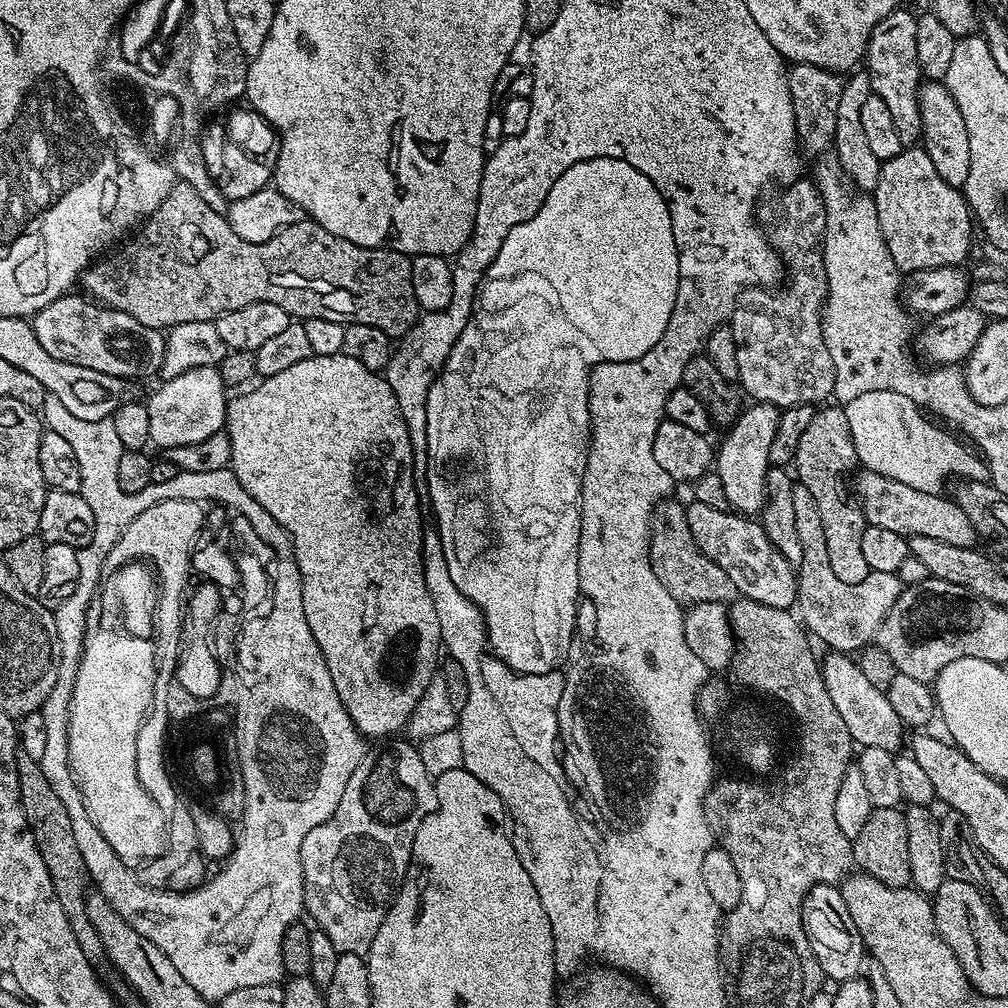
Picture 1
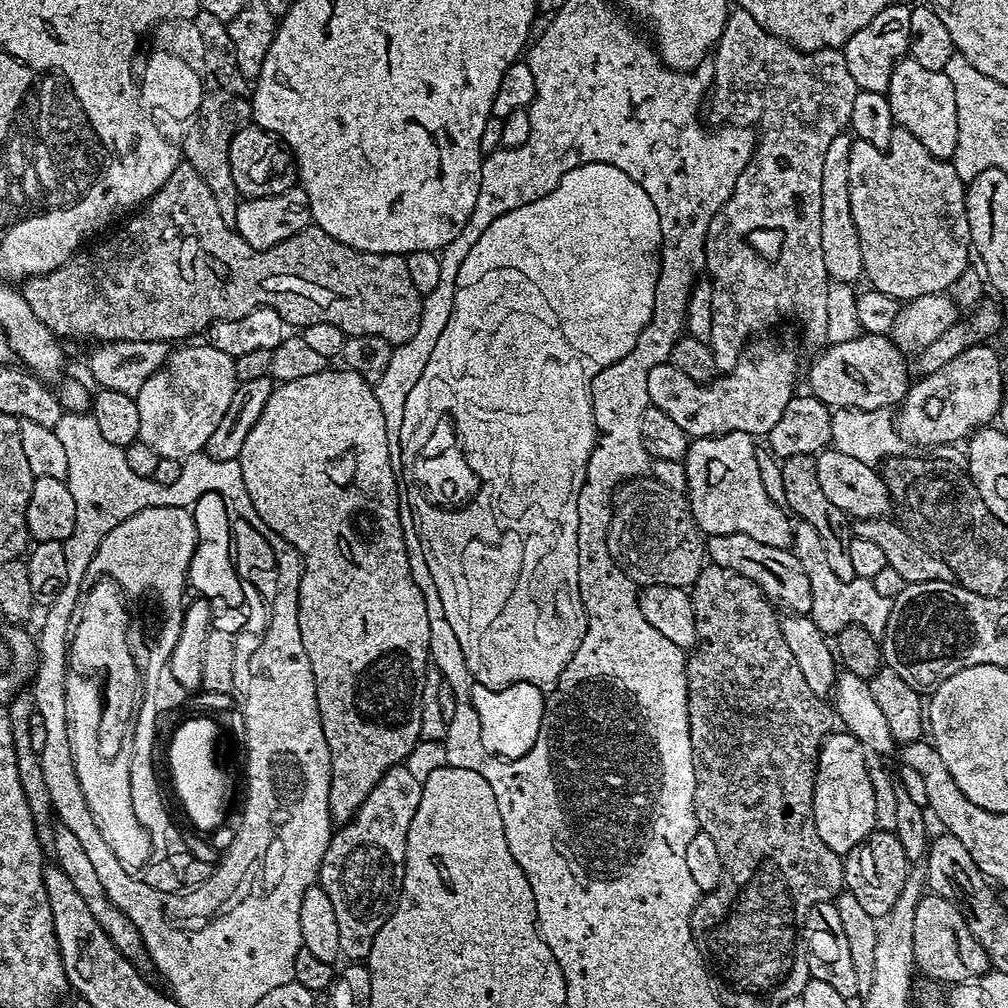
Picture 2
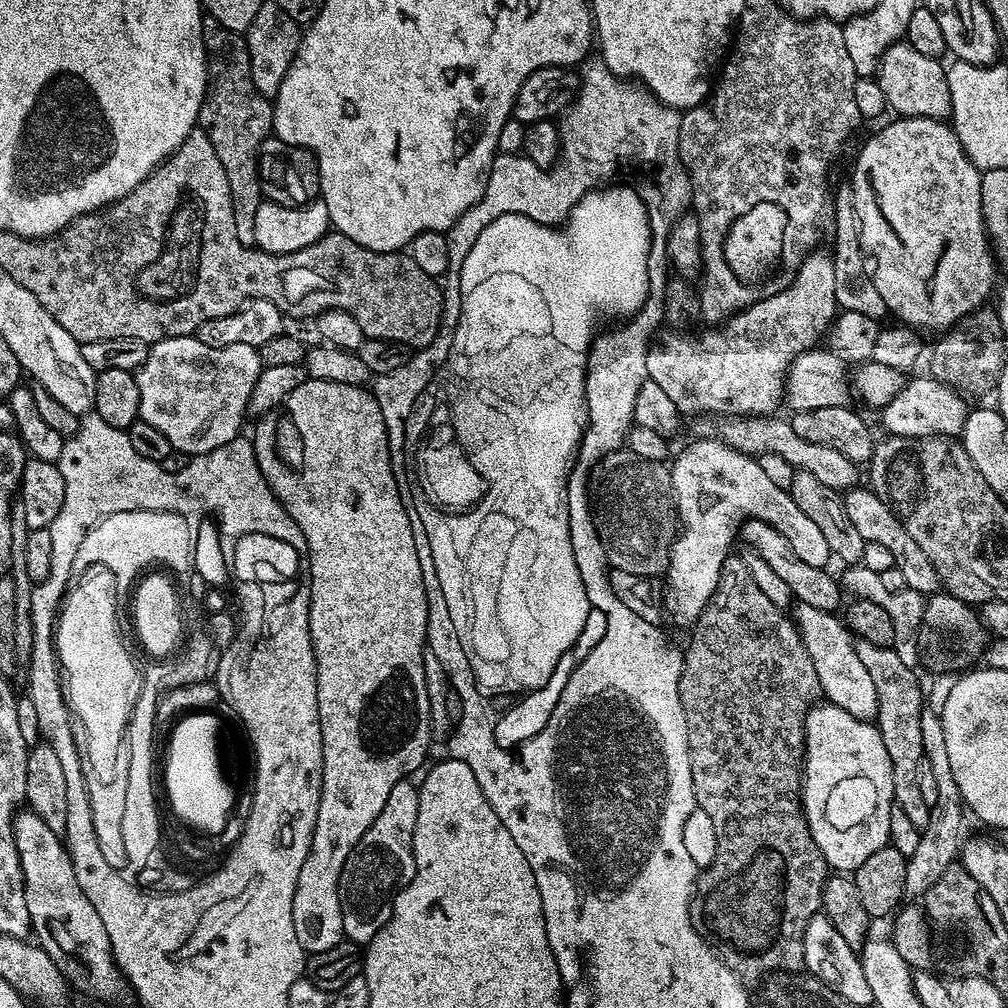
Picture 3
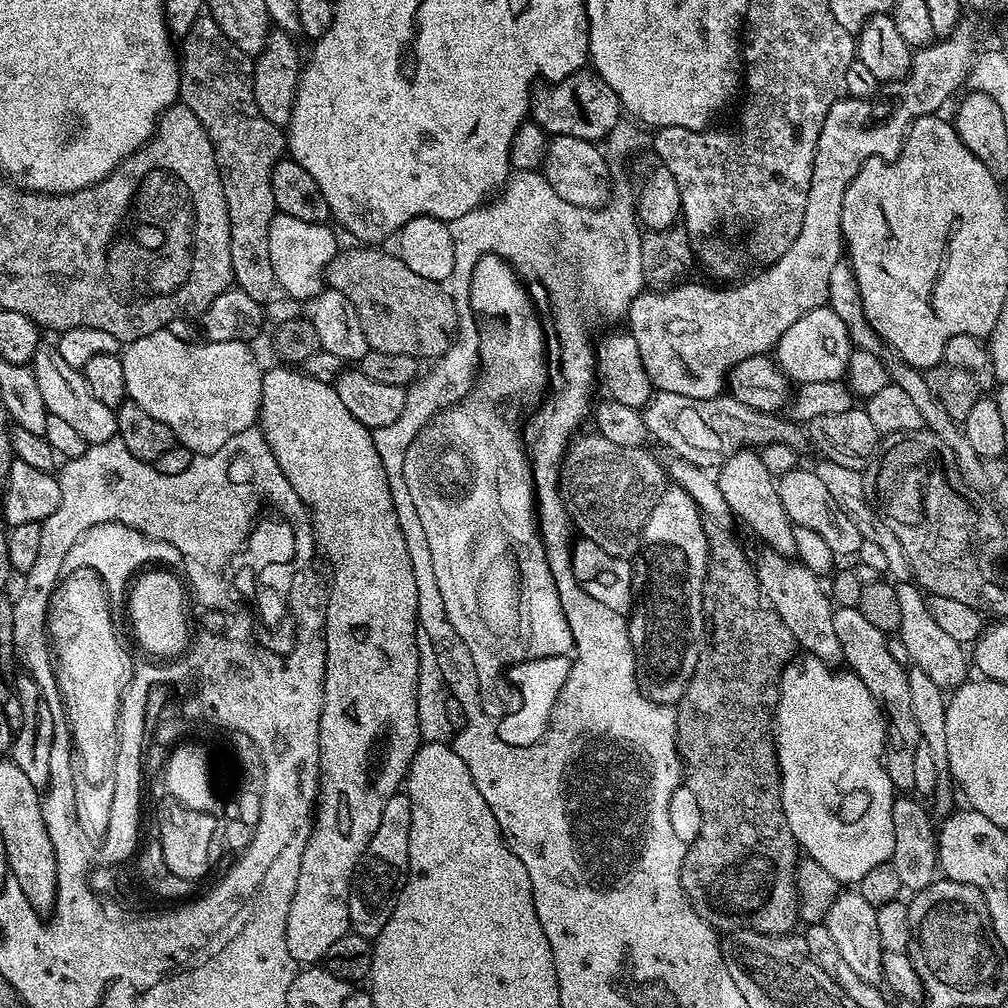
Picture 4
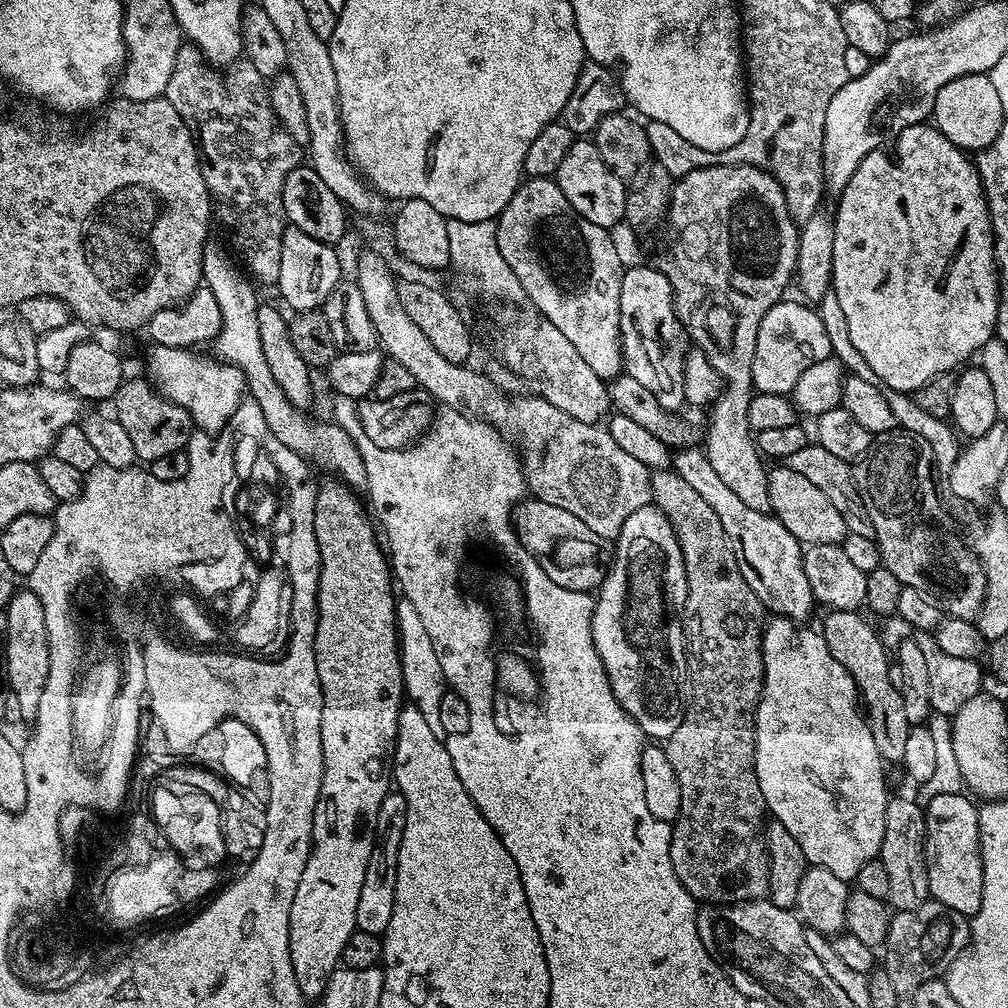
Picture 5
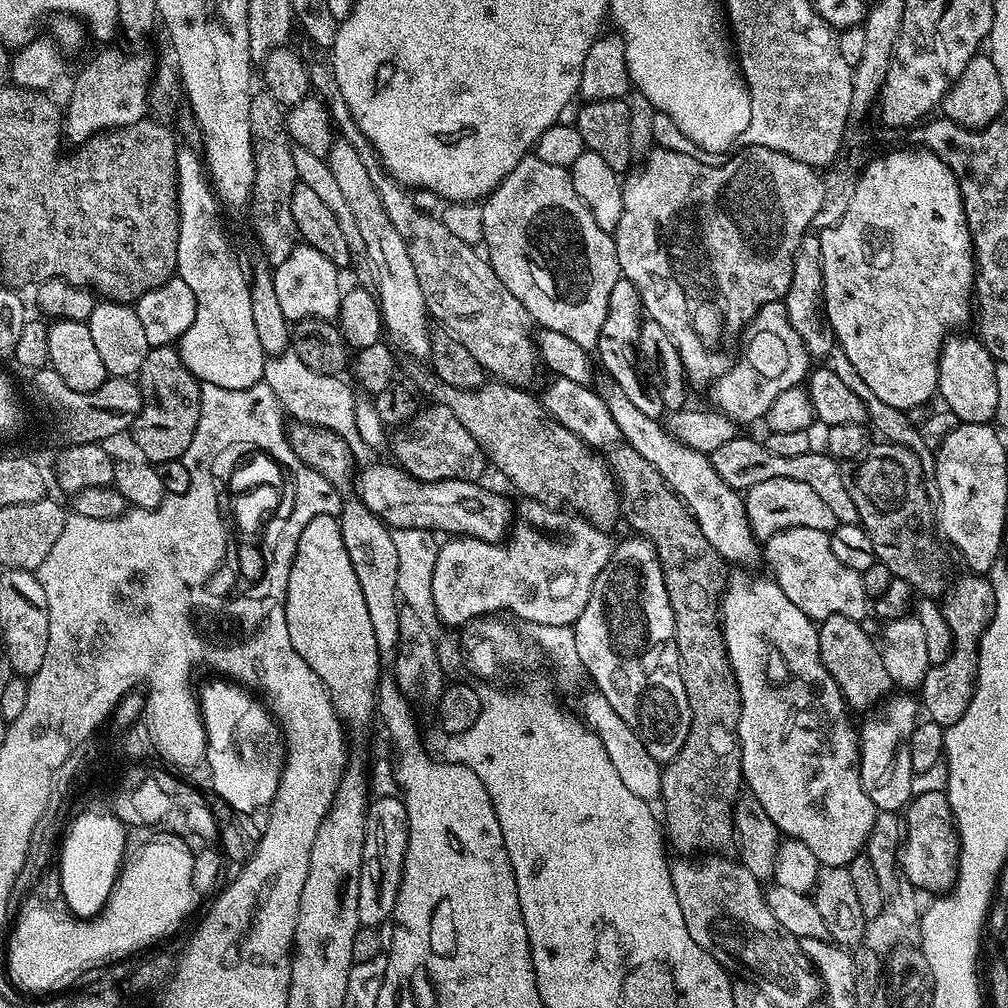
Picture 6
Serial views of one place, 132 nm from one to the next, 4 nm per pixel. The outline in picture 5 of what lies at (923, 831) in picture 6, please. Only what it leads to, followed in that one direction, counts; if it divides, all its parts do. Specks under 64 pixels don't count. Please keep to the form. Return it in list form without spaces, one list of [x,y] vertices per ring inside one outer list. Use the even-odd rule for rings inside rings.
[[[963,791],[938,794],[924,808],[924,861],[928,871],[928,895],[933,900],[951,905],[956,884],[978,886],[984,879],[980,861],[980,808],[972,805],[973,797]]]

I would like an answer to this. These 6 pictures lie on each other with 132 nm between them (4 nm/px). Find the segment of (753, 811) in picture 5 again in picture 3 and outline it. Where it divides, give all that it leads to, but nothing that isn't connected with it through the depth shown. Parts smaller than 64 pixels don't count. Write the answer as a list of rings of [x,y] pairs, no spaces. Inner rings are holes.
[[[729,554],[724,559],[724,569],[718,586],[714,590],[710,602],[702,610],[694,631],[691,633],[691,635],[693,634],[692,641],[689,642],[688,648],[683,649],[684,669],[680,675],[680,697],[682,698],[682,710],[686,714],[690,774],[694,782],[696,806],[706,810],[706,814],[710,814],[710,819],[714,821],[714,834],[718,834],[718,850],[714,854],[714,860],[710,862],[710,866],[697,875],[692,889],[692,905],[688,909],[694,930],[698,930],[698,934],[715,947],[720,959],[733,972],[743,974],[745,977],[764,975],[767,977],[769,974],[783,972],[796,974],[804,968],[806,926],[810,922],[810,918],[821,911],[824,883],[828,881],[830,875],[824,855],[818,850],[808,829],[802,803],[804,723],[808,717],[809,708],[821,699],[822,693],[818,674],[814,674],[814,662],[810,662],[810,654],[806,654],[806,646],[802,642],[800,632],[795,623],[789,617],[787,620],[784,615],[786,615],[785,609],[770,602],[770,599],[762,594],[761,587],[751,578],[743,555]]]

